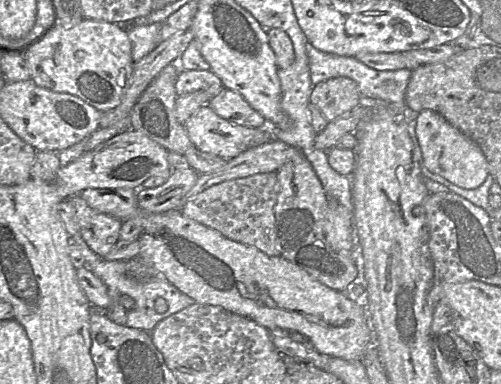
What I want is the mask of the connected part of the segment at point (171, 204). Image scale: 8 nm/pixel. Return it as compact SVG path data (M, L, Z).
M191 167L172 169L165 183L139 191L137 204L146 213L162 213L177 209L180 199L195 184L198 176Z

